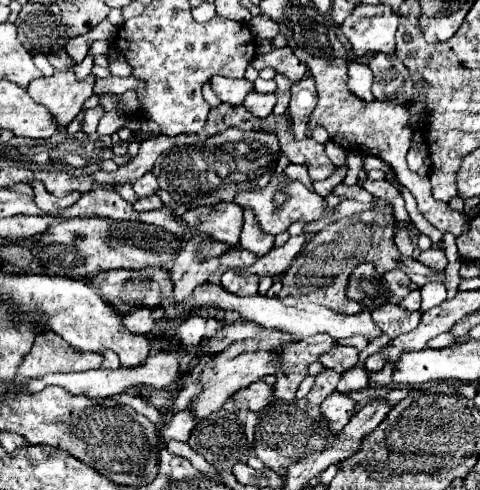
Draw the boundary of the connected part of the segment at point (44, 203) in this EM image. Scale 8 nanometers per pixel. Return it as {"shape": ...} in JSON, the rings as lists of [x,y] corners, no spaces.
{"shape":[[[36,182],[36,184],[34,184],[34,196],[36,196],[34,202],[38,204],[40,210],[44,210],[44,212],[48,212],[48,214],[54,214],[54,212],[58,212],[58,210],[62,210],[62,208],[72,206],[72,204],[80,198],[80,192],[70,192],[70,194],[66,194],[64,198],[54,198],[54,196],[50,196],[50,194],[46,192],[46,188],[42,188],[40,182]]]}

